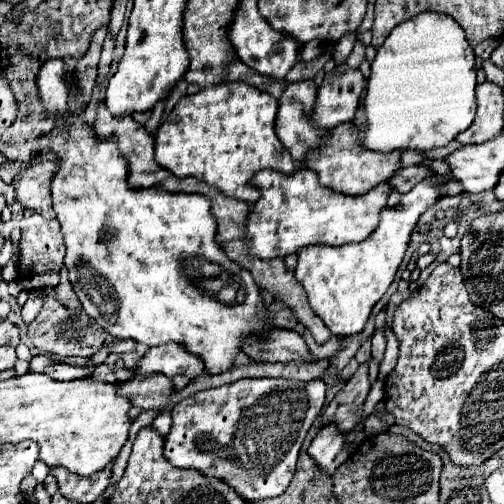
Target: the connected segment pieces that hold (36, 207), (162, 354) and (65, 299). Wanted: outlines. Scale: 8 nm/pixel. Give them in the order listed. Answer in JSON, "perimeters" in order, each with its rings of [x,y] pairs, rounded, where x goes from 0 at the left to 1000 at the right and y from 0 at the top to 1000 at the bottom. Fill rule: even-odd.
{"perimeters":[[[[111,317],[107,321],[79,321],[48,337],[28,361],[32,397],[91,433],[111,433],[111,421],[103,417],[103,389],[99,389],[99,361],[103,341],[111,341]]],[[[313,683],[298,690],[274,718],[270,718],[274,742],[325,742],[333,750],[345,750],[349,742],[365,742],[373,750],[389,750],[405,742],[405,722],[393,714],[393,706],[373,702],[373,694],[353,690],[353,683]]],[[[123,536],[119,548],[123,548],[123,560],[119,560],[119,567],[111,571],[115,595],[119,595],[131,611],[139,611],[143,619],[159,615],[159,595],[155,595],[155,587],[147,583],[147,575],[143,575],[143,567],[139,567],[139,560],[135,560],[135,544],[131,544],[131,536]]]]}

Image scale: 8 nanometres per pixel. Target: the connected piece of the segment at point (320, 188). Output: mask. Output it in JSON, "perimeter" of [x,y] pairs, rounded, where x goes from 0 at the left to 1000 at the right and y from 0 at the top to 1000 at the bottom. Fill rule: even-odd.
{"perimeter":[[[591,333],[579,349],[520,337],[504,353],[504,369],[520,377],[520,389],[496,417],[488,480],[496,484],[496,504],[508,512],[563,512],[603,488],[679,488],[726,476],[746,456],[746,444],[754,444],[754,421],[770,409],[766,397],[778,381],[778,365],[758,361],[730,385],[687,389],[635,365],[627,341],[615,333]]]}

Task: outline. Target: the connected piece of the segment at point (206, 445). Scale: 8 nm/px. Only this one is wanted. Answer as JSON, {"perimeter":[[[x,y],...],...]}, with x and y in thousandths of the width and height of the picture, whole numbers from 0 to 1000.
{"perimeter":[[[516,750],[472,754],[456,766],[401,774],[377,790],[357,794],[341,810],[341,853],[329,865],[325,905],[349,929],[381,929],[405,944],[425,944],[456,960],[488,996],[556,984],[587,933],[587,913],[599,877],[631,829],[647,794],[647,766],[639,754],[563,754],[563,750]]]}

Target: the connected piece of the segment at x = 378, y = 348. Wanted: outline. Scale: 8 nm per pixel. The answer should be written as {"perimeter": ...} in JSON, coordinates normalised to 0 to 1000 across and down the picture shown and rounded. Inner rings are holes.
{"perimeter":[[[762,651],[746,655],[738,665],[738,708],[756,716],[756,702],[762,702],[766,692],[766,673],[762,665]]]}

